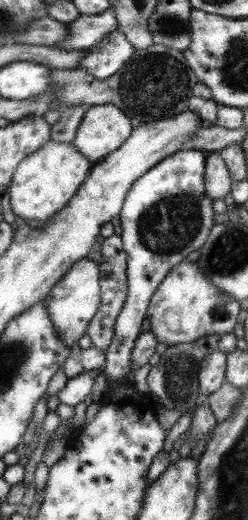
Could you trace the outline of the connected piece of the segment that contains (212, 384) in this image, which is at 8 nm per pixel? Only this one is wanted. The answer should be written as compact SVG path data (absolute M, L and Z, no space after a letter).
M219 350L207 354L199 367L199 388L203 398L214 394L226 382L226 376L227 354Z

